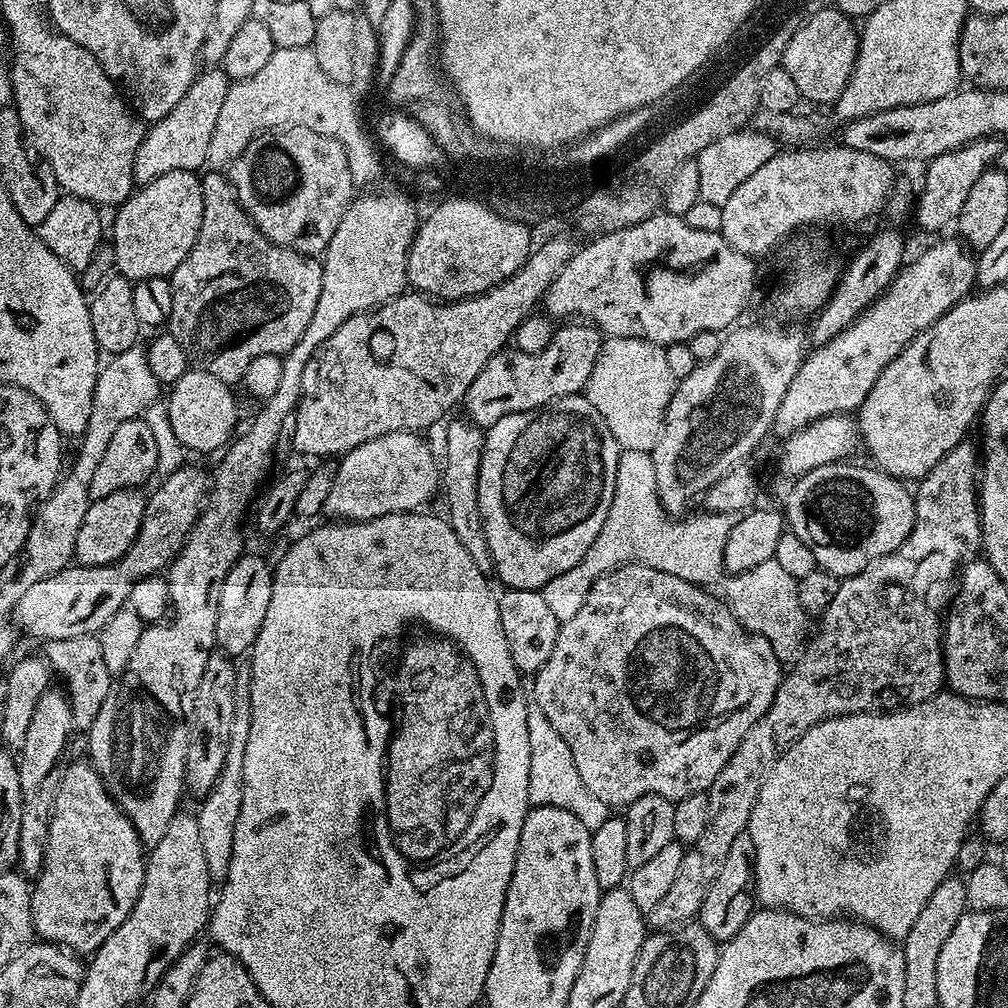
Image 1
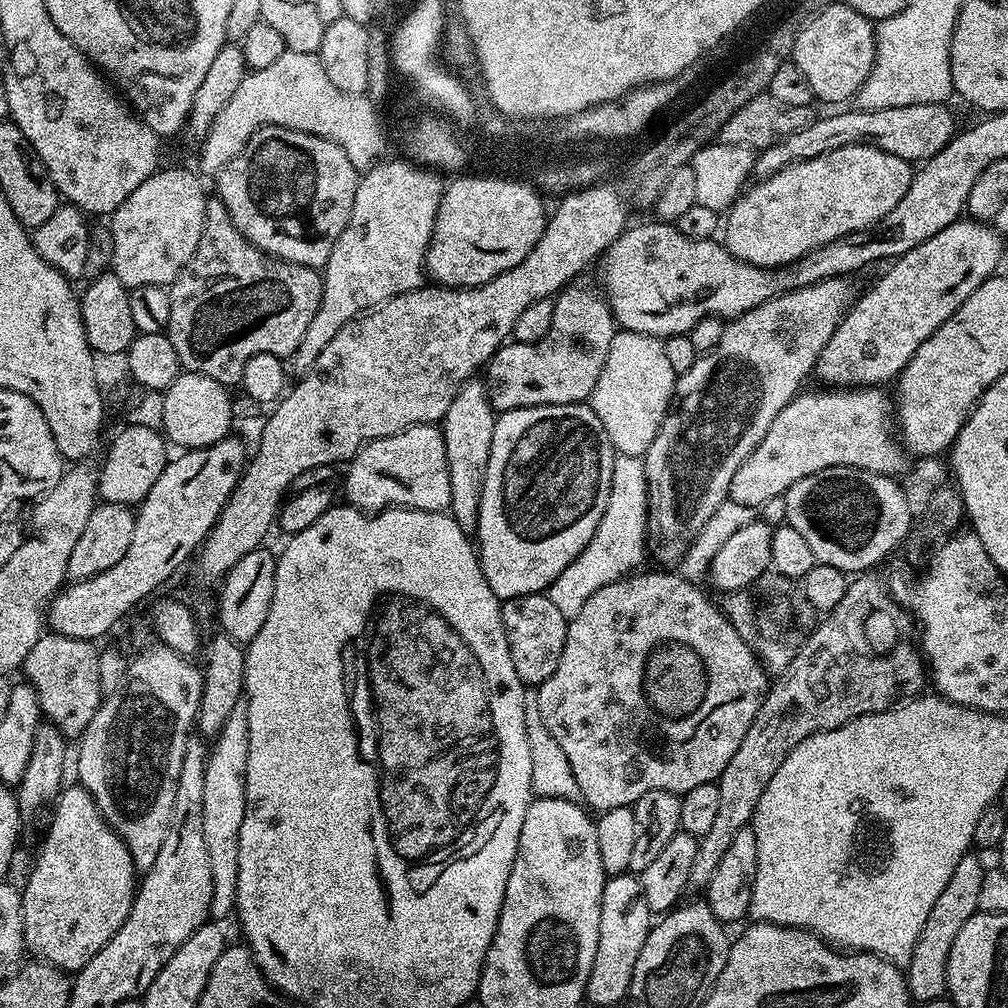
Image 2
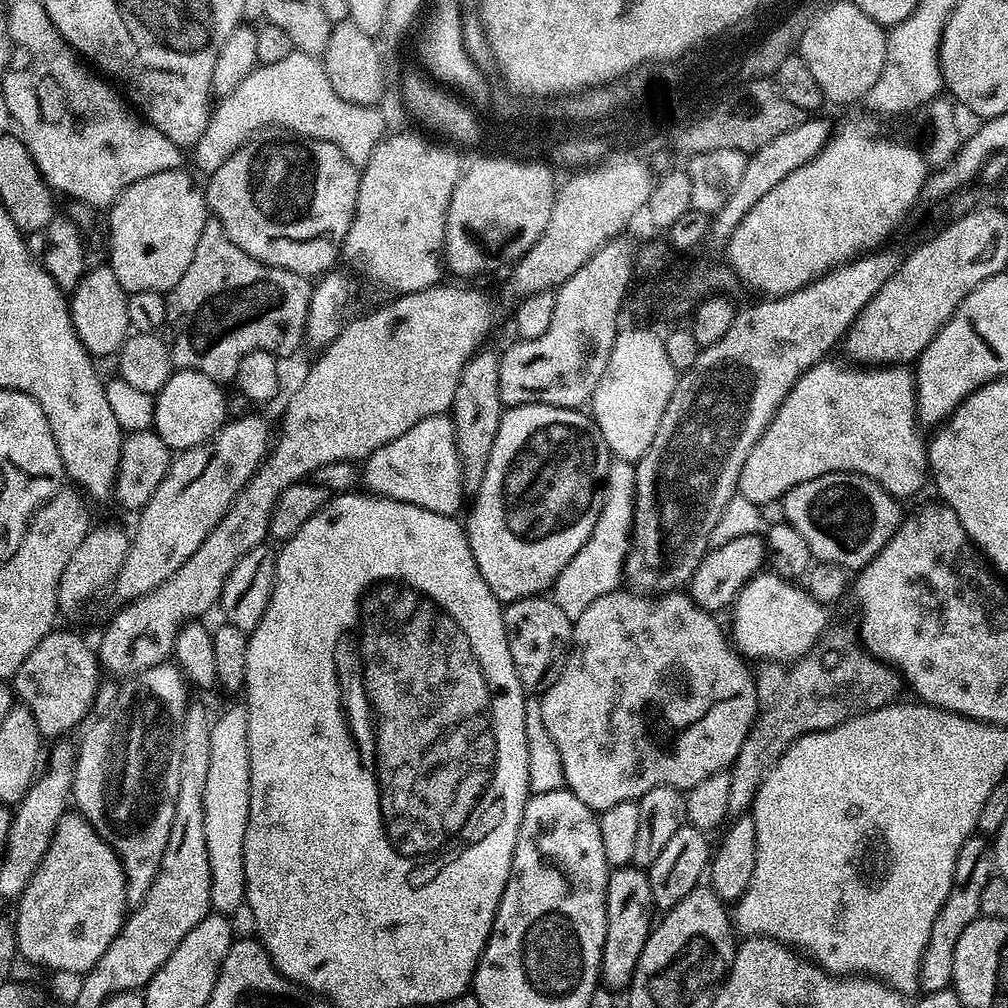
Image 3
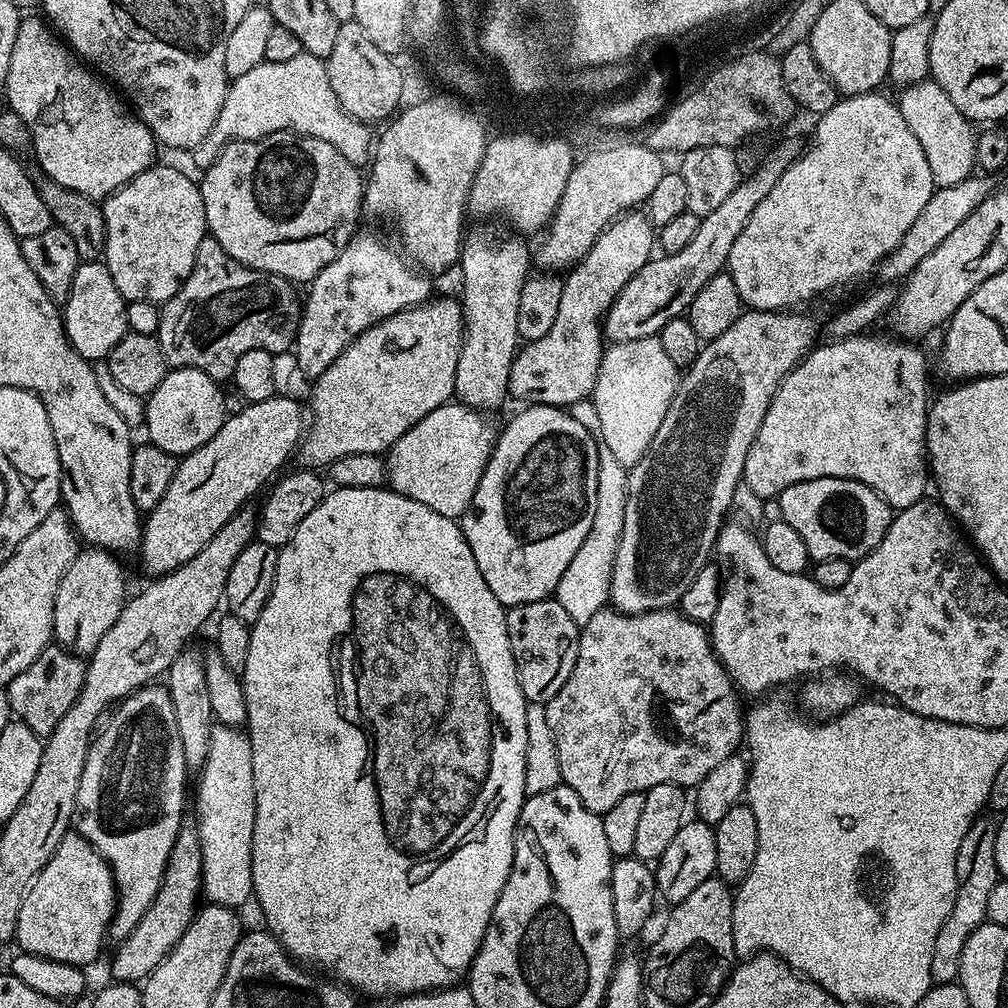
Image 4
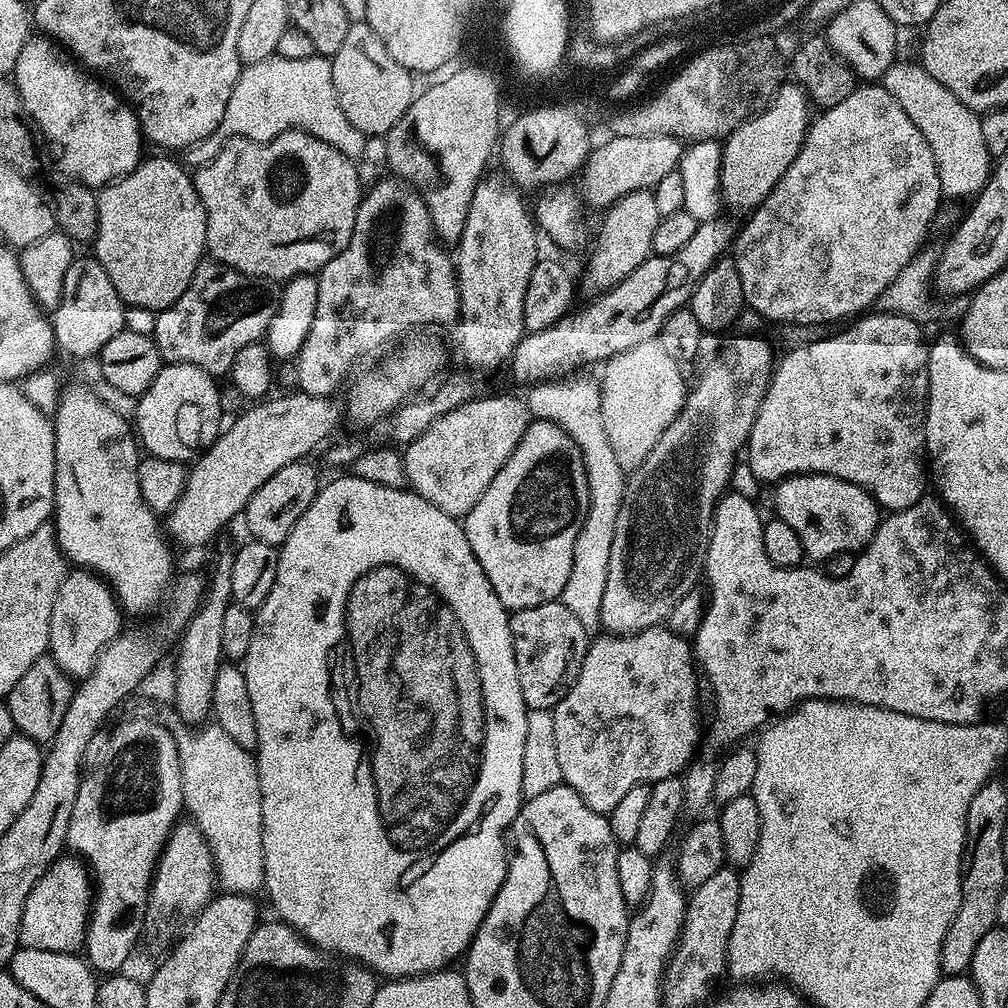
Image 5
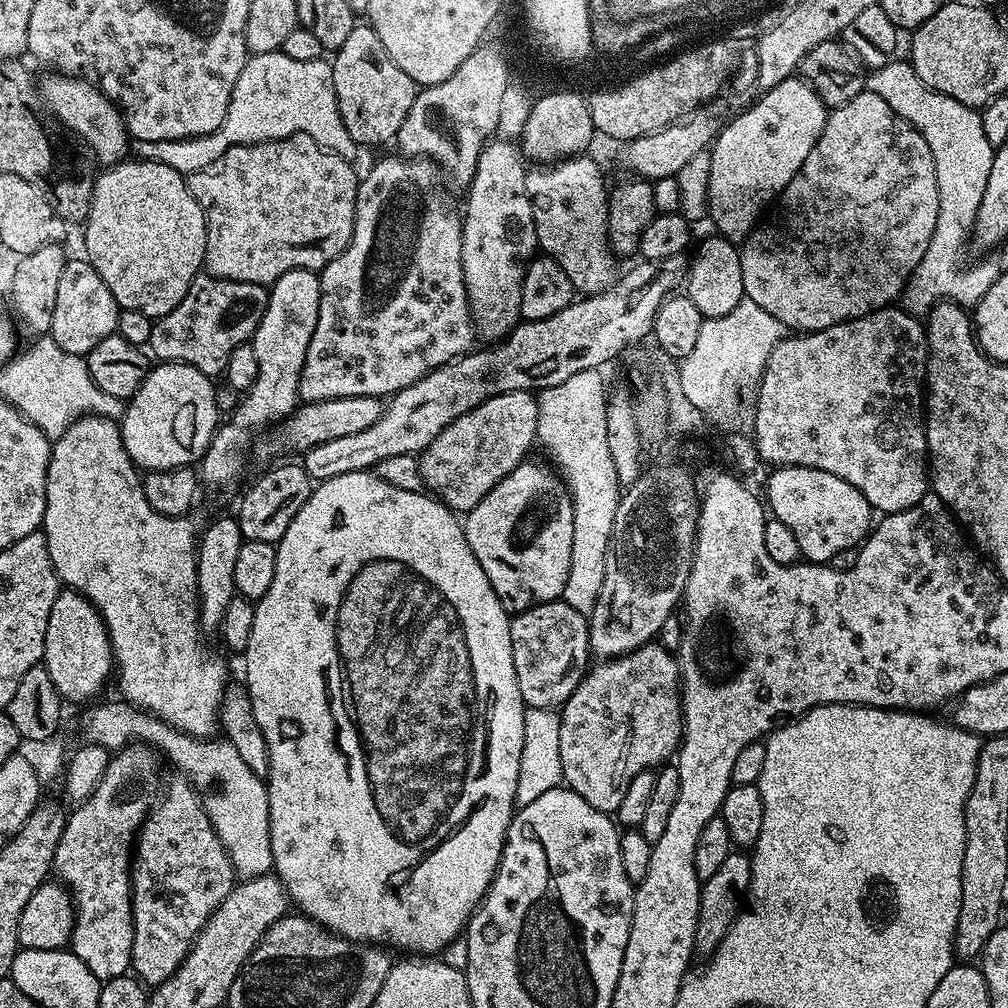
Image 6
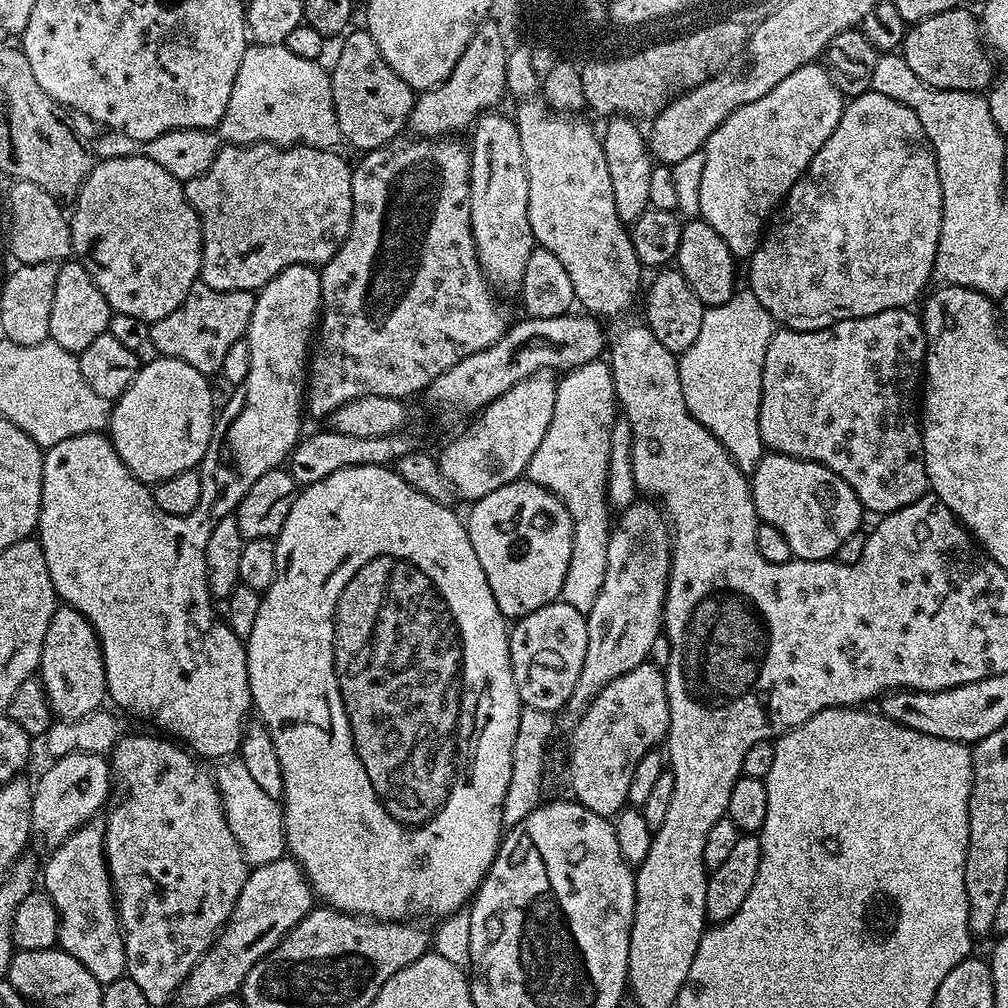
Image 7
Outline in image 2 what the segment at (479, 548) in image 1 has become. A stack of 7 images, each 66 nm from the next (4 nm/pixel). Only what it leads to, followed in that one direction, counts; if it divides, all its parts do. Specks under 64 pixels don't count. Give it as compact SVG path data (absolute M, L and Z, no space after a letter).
M473 378L466 381L454 394L450 410L446 410L442 421L446 458L450 470L450 514L464 532L475 533L480 517L482 486L486 482L486 466L490 462L490 442L494 442L494 426L497 413L488 398L485 381Z

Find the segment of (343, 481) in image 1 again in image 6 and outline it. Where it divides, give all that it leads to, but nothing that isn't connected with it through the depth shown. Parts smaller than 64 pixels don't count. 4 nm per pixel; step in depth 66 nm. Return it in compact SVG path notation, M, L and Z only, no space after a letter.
M531 391L498 394L462 414L419 453L425 489L453 512L466 514L478 506L510 470L525 463L527 456L524 455L537 443L538 416L536 396Z

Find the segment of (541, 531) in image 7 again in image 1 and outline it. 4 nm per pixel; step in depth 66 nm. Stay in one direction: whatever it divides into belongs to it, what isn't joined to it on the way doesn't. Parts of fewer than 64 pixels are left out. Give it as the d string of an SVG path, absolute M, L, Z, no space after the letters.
M584 394L561 396L559 400L551 400L549 404L536 409L533 413L510 414L494 422L494 426L487 429L482 462L478 470L478 506L486 530L486 542L490 546L494 576L504 583L505 589L539 590L544 588L546 582L550 582L550 578L558 578L558 574L570 570L570 566L575 566L582 559L582 554L590 550L594 538L598 538L598 530L602 530L602 522L606 522L606 514L610 514L610 502L614 502L614 482L618 474L618 458L621 451L620 443L616 441L614 434L610 434L610 426L606 426L602 414L594 410L594 406Z

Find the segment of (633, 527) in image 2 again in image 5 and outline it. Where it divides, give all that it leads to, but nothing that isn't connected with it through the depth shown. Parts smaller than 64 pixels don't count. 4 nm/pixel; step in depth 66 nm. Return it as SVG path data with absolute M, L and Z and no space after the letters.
M595 379L592 380L570 380L566 384L558 384L560 382L541 382L531 385L527 389L526 403L528 411L533 417L542 420L553 420L562 430L566 430L566 434L570 434L570 438L574 438L574 442L582 450L582 458L586 466L586 478L588 479L588 489L590 490L590 506L586 514L586 522L582 522L582 530L578 530L578 538L574 542L574 562L570 566L570 578L566 578L566 586L562 590L559 603L566 606L566 610L570 610L570 614L574 614L574 618L578 618L578 622L582 622L582 626L592 630L599 625L600 611L602 610L602 594L606 590L606 570L610 566L610 542L614 542L614 526L618 522L618 510L622 506L622 498L624 497L624 486L626 483L626 474L622 470L622 466L618 466L618 458L614 458L614 450L610 447L610 438L606 438L606 426L602 426L602 402L600 401L600 385Z

